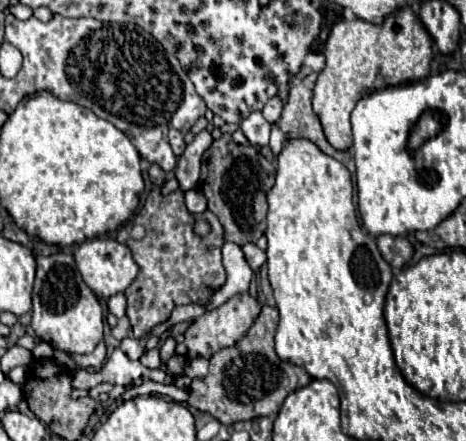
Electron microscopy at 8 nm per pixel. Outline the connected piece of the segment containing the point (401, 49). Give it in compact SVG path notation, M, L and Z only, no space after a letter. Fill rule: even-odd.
M409 7L391 13L383 25L373 25L363 19L339 21L333 25L325 45L325 69L319 73L313 91L313 111L317 113L327 141L347 151L353 145L349 115L353 105L385 85L407 85L429 77L433 41Z

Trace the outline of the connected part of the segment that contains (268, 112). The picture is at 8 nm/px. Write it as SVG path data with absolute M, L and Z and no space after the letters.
M273 97L265 103L263 107L263 117L269 121L269 123L277 123L279 117L281 117L281 111L283 111L283 101L279 97Z

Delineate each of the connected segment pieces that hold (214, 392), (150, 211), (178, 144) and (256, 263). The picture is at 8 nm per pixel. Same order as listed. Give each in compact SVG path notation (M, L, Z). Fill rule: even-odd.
M263 307L257 321L249 333L235 345L217 351L211 357L209 375L205 379L195 379L189 385L189 405L211 413L223 425L233 425L237 421L249 421L255 417L277 417L285 397L293 391L289 385L289 371L297 371L299 387L305 387L311 377L305 369L281 361L275 353L275 331L279 323L279 311L275 307Z
M157 165L149 167L149 179L153 181L153 189L147 195L143 209L117 235L117 241L125 243L131 249L133 259L139 267L139 275L125 291L129 337L135 339L143 337L151 327L167 321L167 317L177 305L209 303L213 293L225 283L225 269L221 263L221 247L225 239L223 225L219 223L219 219L213 213L205 211L201 217L211 223L211 233L203 239L197 237L191 229L195 215L187 211L183 191L175 189L173 193L163 195L161 187L165 183L165 171L157 169ZM129 225L143 225L147 235L141 241L131 239Z
M171 129L169 131L169 143L171 143L171 149L175 155L181 155L185 151L185 141L183 141L183 133L177 131L177 129Z
M255 243L243 245L243 253L245 253L245 259L247 259L247 263L251 265L251 269L259 269L259 267L265 263L265 259L267 259L265 251L261 251Z

